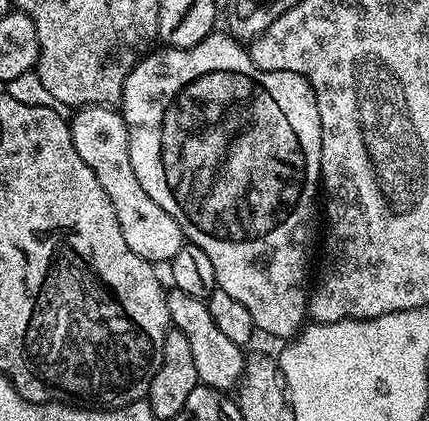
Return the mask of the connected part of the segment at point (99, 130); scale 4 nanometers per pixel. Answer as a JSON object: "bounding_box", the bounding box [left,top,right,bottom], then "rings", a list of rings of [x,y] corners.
{"bounding_box":[69,107,184,265],"rings":[[[84,107],[73,112],[69,124],[76,153],[80,153],[80,157],[84,157],[84,165],[96,173],[96,181],[104,185],[104,193],[108,193],[112,209],[116,209],[128,249],[155,265],[173,259],[184,242],[182,230],[168,213],[164,213],[164,209],[160,209],[160,205],[156,205],[156,201],[152,201],[152,197],[148,197],[148,193],[144,193],[144,185],[136,181],[130,160],[130,138],[121,110]]]}

